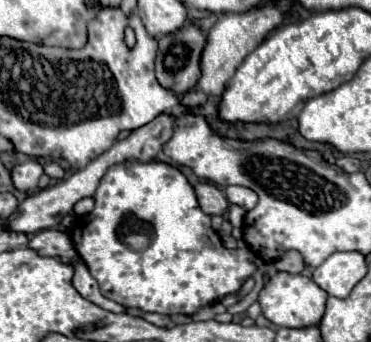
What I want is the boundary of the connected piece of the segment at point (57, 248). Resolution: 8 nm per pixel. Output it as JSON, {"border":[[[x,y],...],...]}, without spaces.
{"border":[[[41,230],[31,238],[31,248],[35,252],[39,252],[41,256],[57,256],[57,258],[65,258],[65,260],[73,260],[77,258],[79,262],[81,256],[77,254],[69,234],[61,232],[61,230]]]}

